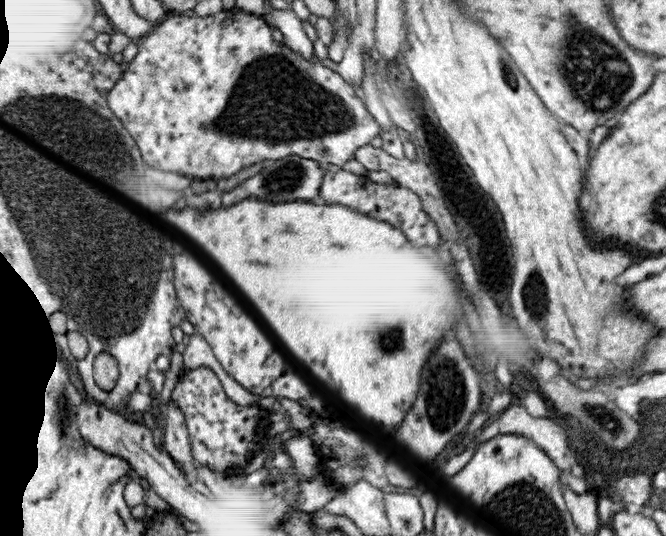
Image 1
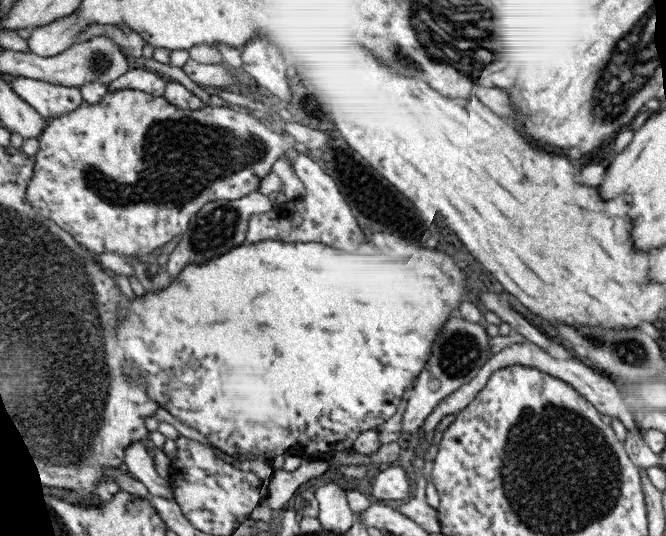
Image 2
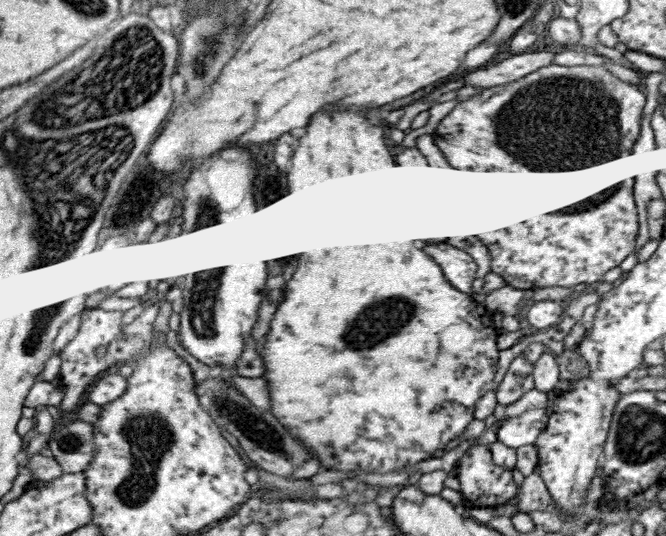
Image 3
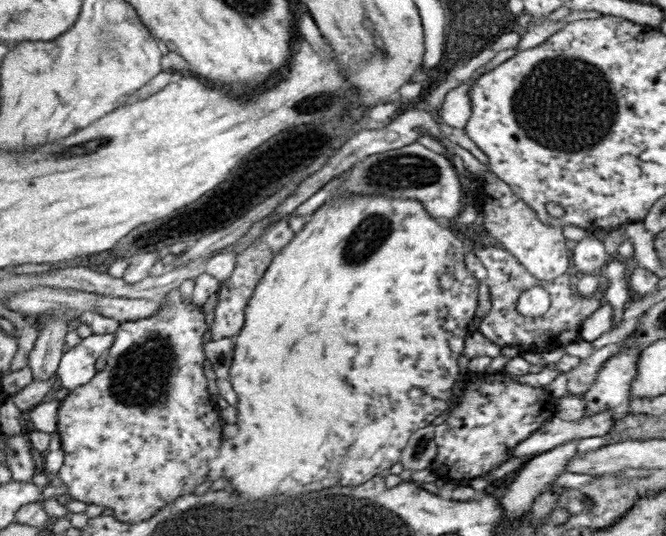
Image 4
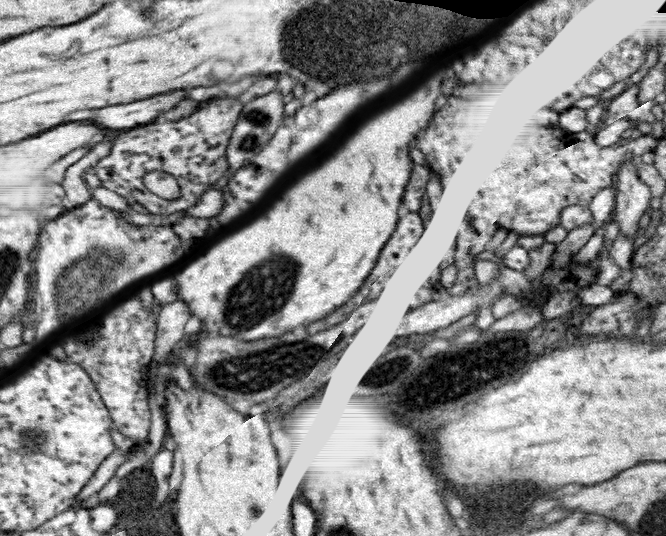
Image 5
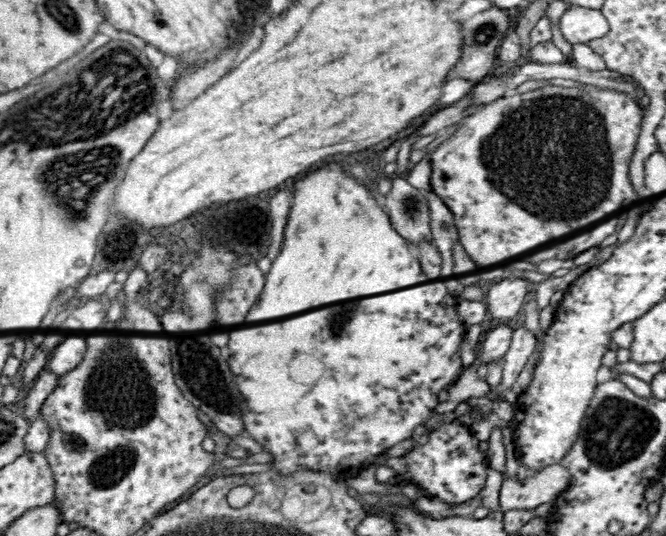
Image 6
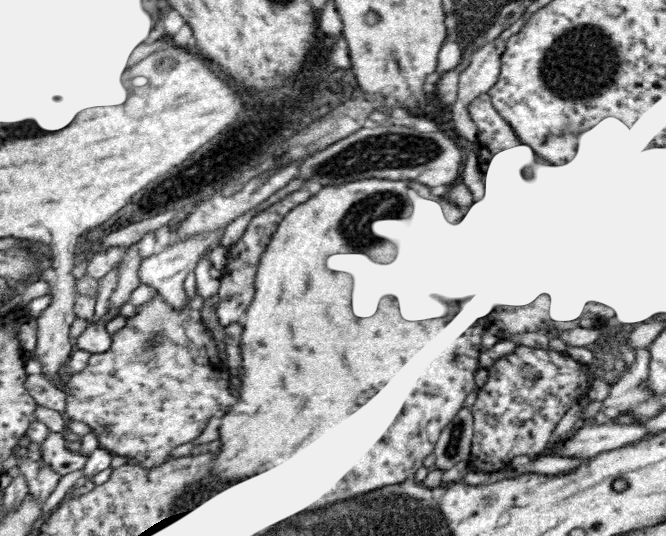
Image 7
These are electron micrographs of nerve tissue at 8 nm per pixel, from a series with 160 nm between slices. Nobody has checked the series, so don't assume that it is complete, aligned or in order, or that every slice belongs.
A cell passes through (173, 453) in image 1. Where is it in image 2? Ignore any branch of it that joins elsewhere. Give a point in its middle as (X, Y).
(138, 464)

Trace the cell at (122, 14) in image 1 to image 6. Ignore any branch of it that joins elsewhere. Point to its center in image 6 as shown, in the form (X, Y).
(40, 527)

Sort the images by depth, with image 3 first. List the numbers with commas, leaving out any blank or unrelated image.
3, 6, 2, 1, 4, 7, 5

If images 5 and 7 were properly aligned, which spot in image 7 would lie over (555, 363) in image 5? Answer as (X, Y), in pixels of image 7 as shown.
(107, 196)

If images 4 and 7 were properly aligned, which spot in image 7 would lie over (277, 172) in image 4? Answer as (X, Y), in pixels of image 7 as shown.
(284, 132)

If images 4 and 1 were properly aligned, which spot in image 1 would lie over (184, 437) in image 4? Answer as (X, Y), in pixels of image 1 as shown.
(199, 135)

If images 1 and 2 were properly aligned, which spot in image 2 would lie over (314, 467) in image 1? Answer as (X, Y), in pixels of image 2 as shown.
(327, 497)

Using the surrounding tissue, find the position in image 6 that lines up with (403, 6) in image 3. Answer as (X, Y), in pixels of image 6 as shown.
(395, 33)

